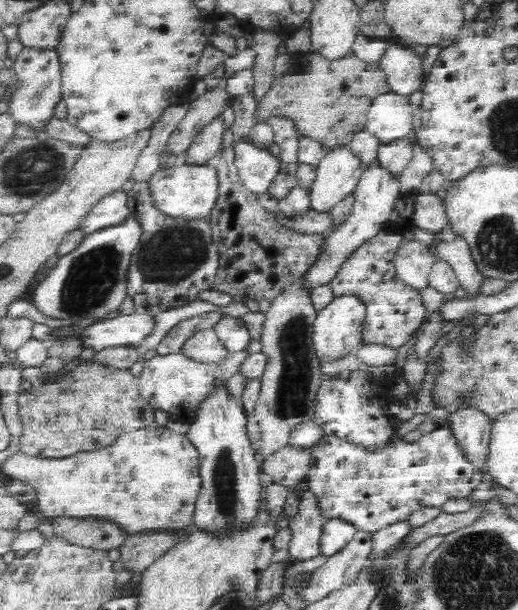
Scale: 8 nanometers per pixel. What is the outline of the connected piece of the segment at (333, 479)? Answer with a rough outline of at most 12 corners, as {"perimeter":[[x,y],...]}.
{"perimeter":[[449,426],[367,454],[324,435],[307,489],[373,534],[485,479]]}

